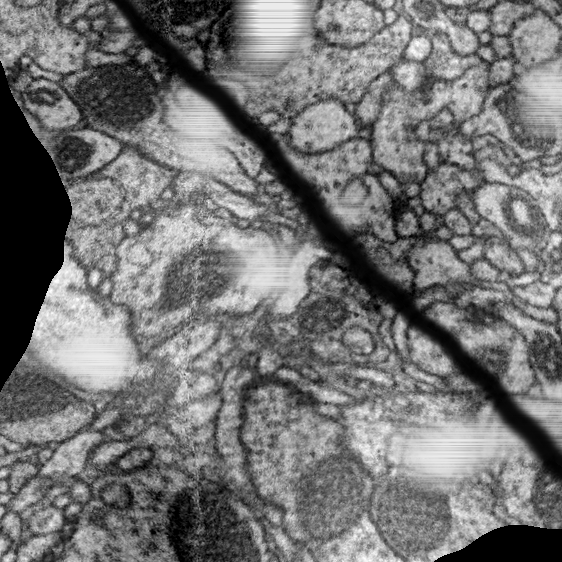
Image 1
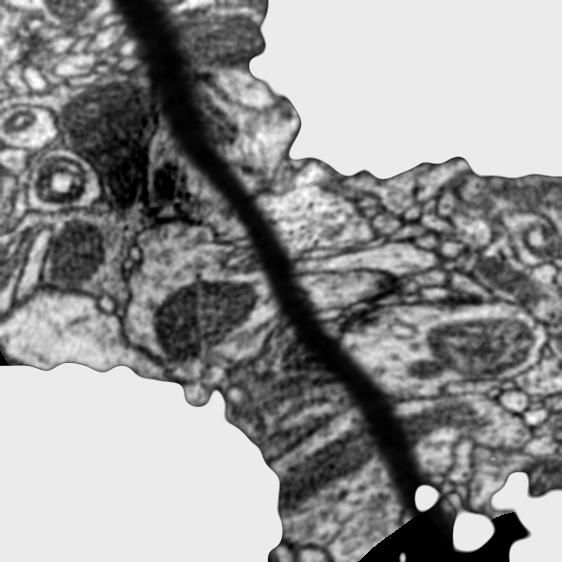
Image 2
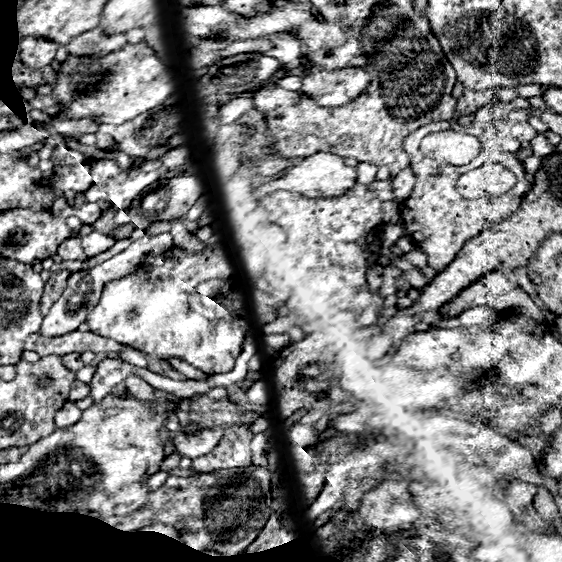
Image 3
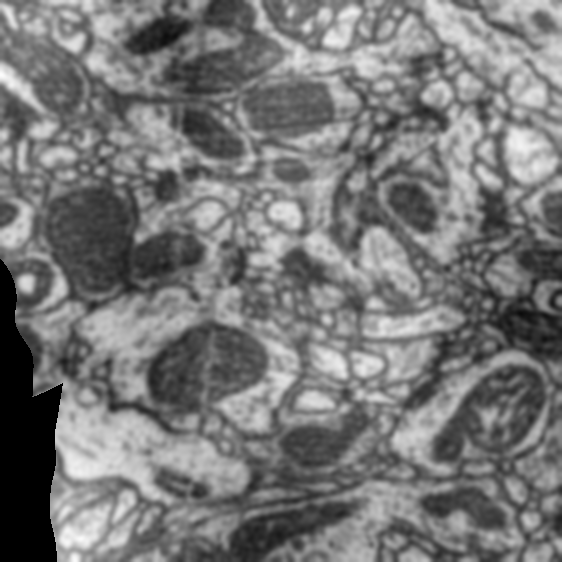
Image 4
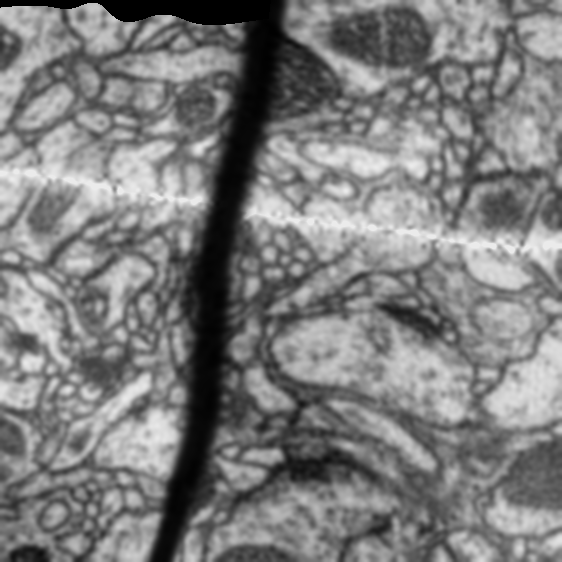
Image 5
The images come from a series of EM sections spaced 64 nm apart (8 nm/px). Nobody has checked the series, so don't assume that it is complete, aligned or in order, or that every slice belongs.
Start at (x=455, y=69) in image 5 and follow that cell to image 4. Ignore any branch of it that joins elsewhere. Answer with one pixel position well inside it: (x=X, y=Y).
(x=87, y=139)

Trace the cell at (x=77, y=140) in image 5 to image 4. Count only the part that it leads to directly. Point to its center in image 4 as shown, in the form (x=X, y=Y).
(x=521, y=84)

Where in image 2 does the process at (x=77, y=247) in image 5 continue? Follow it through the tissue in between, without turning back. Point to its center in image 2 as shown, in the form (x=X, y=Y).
(x=429, y=220)

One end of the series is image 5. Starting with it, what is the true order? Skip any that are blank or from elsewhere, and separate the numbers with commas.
5, 3, 1, 2, 4

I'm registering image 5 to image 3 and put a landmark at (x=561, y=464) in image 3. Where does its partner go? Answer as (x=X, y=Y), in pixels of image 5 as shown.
(x=463, y=465)

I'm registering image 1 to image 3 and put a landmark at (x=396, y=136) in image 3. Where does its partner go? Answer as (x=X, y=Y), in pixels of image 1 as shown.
(x=268, y=83)

